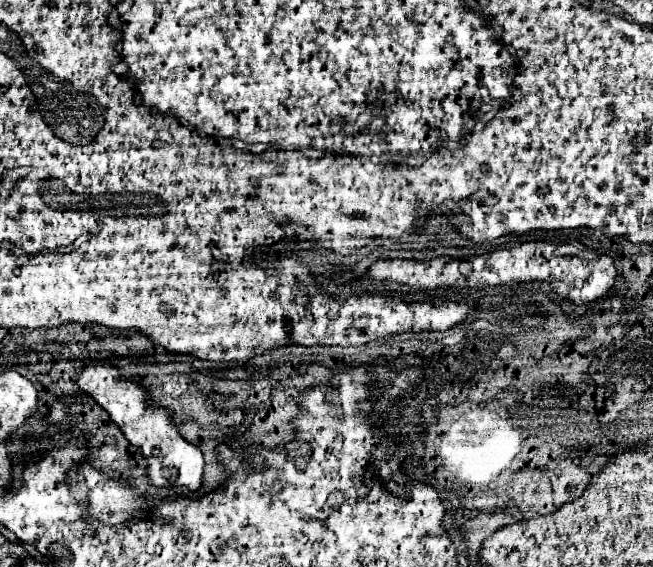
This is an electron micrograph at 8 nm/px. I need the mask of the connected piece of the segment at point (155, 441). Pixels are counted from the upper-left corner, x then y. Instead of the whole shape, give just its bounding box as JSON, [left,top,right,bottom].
[78,362,204,492]

